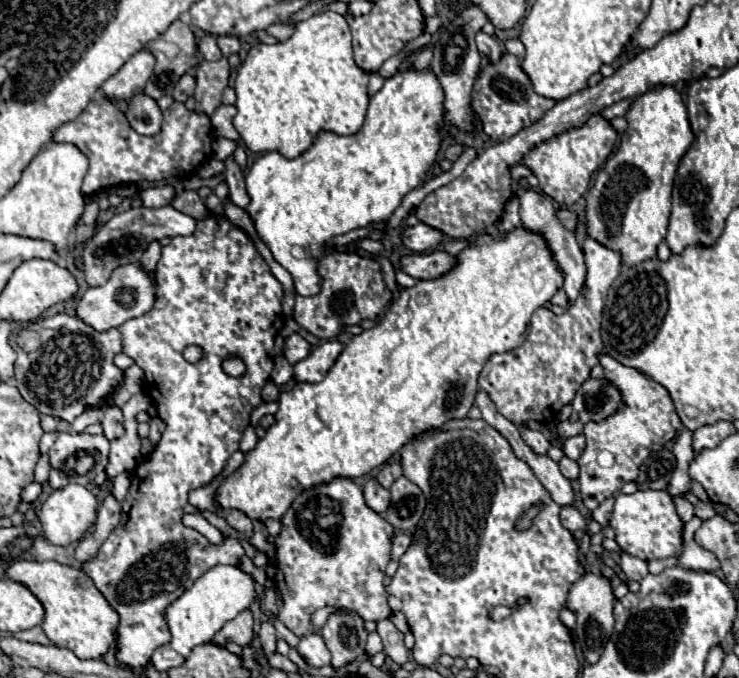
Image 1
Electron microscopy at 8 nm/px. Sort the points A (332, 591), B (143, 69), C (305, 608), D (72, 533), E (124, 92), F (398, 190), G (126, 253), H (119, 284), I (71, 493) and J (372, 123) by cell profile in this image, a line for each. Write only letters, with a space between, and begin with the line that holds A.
A C
B E
D I
F J
G
H

